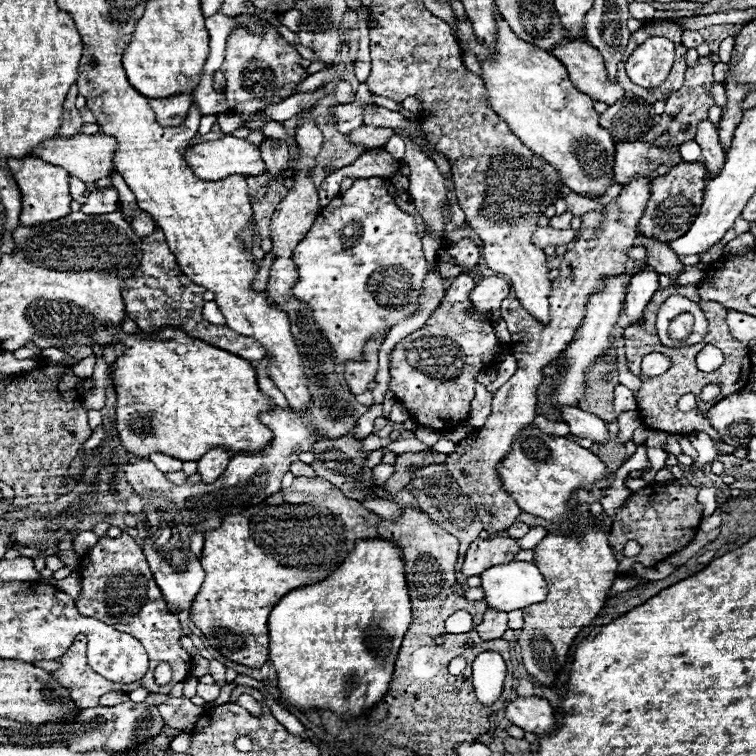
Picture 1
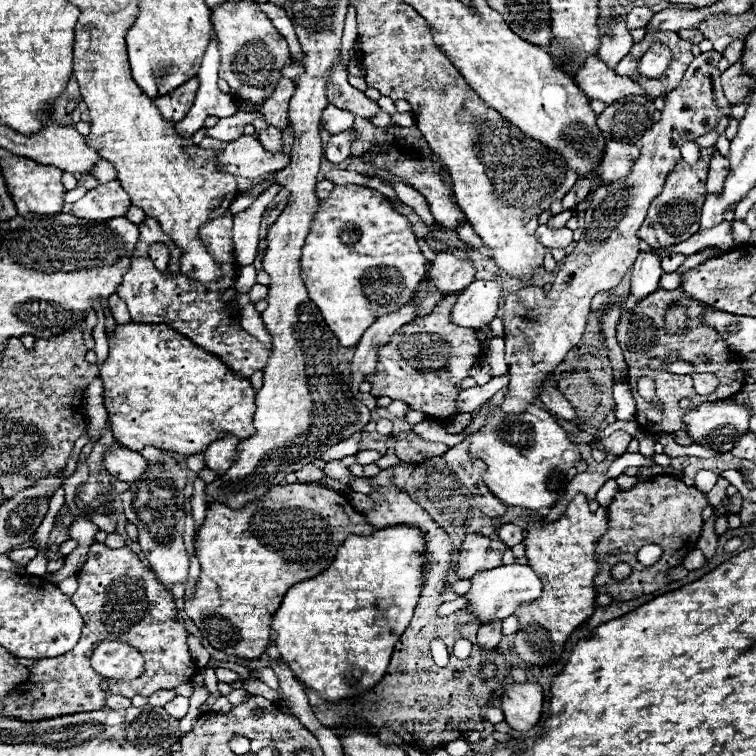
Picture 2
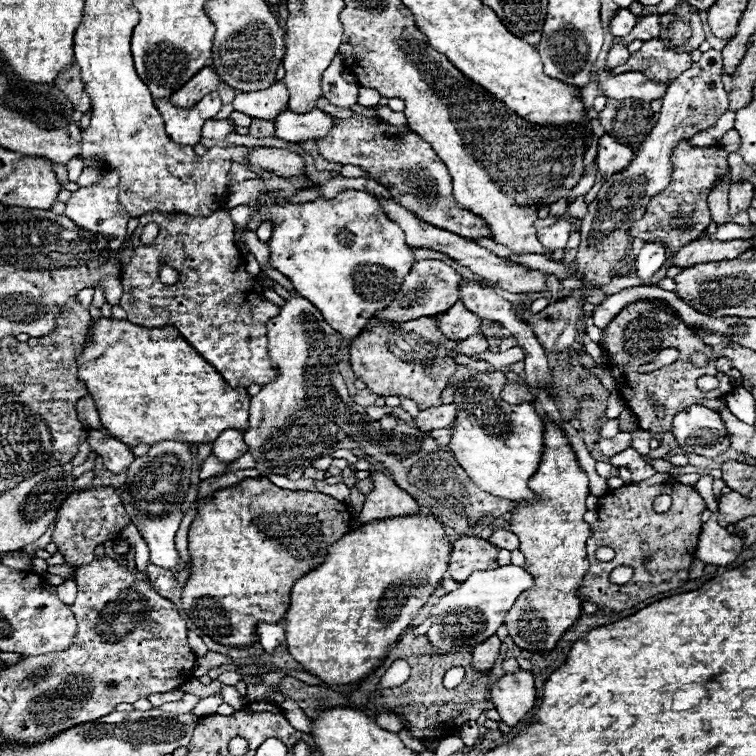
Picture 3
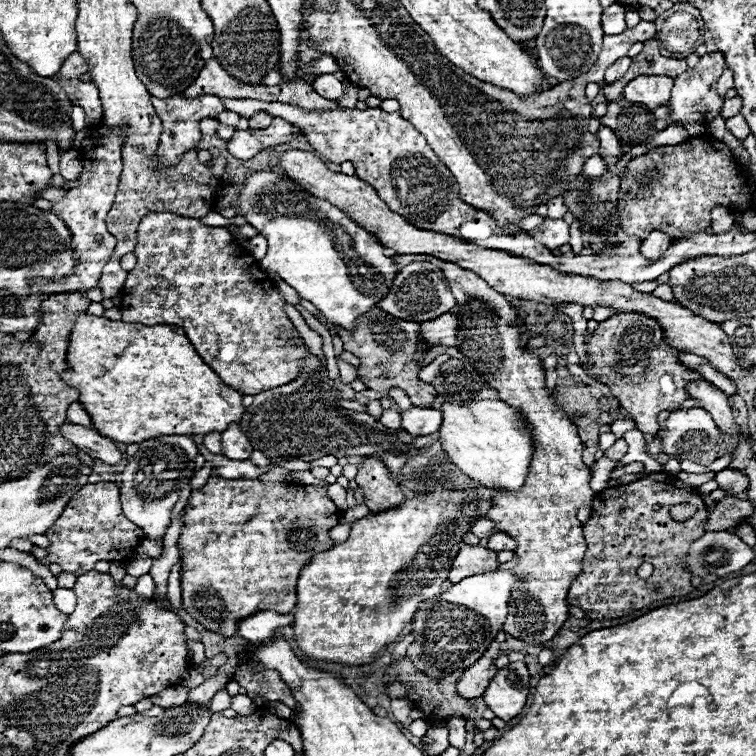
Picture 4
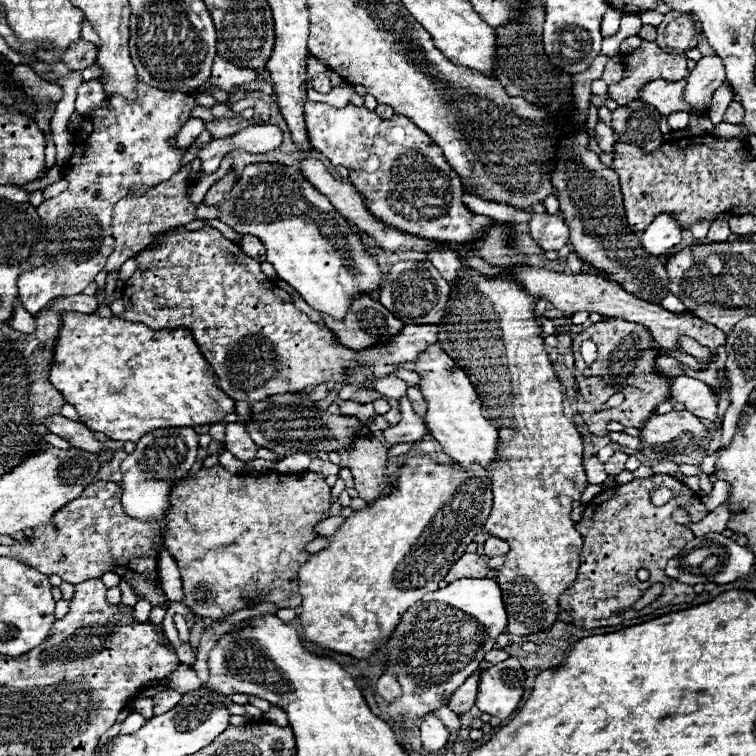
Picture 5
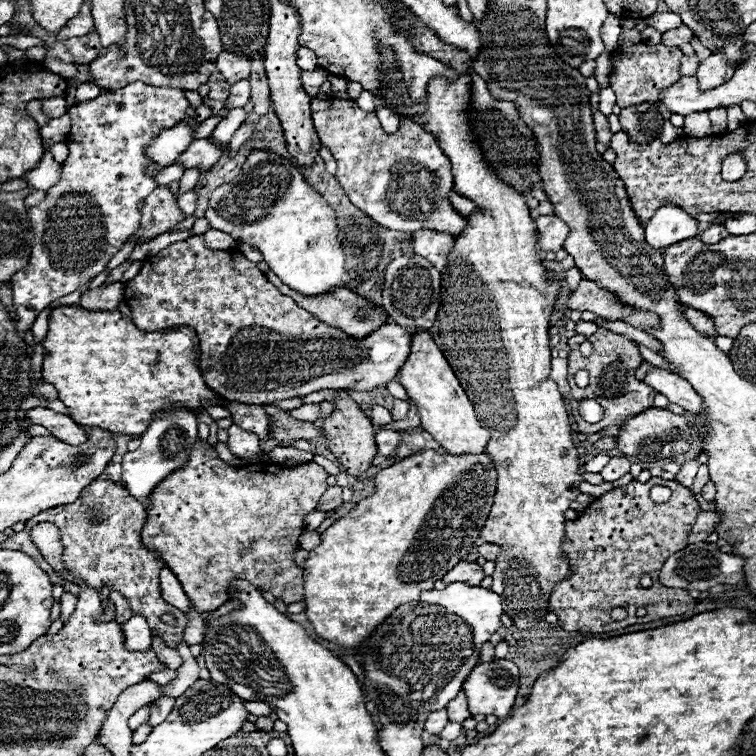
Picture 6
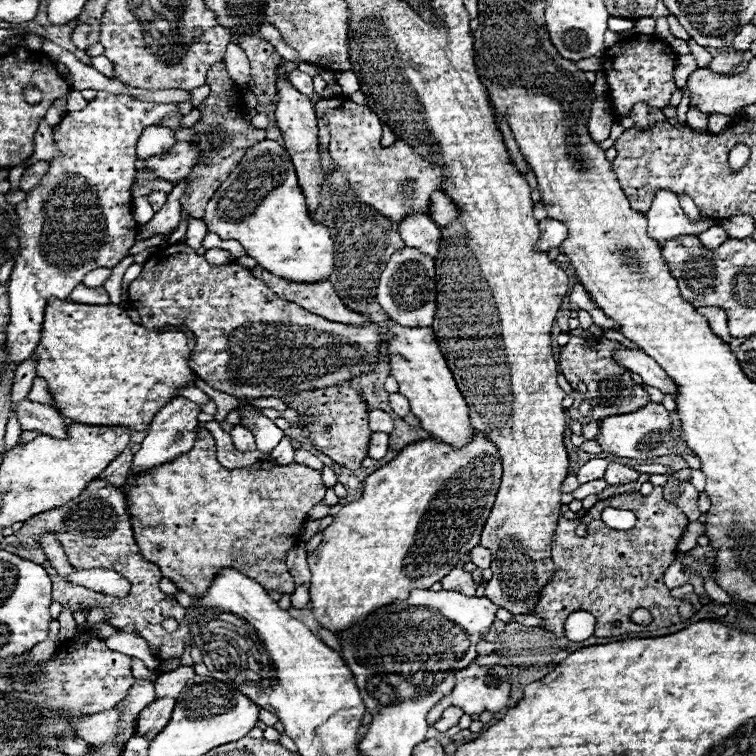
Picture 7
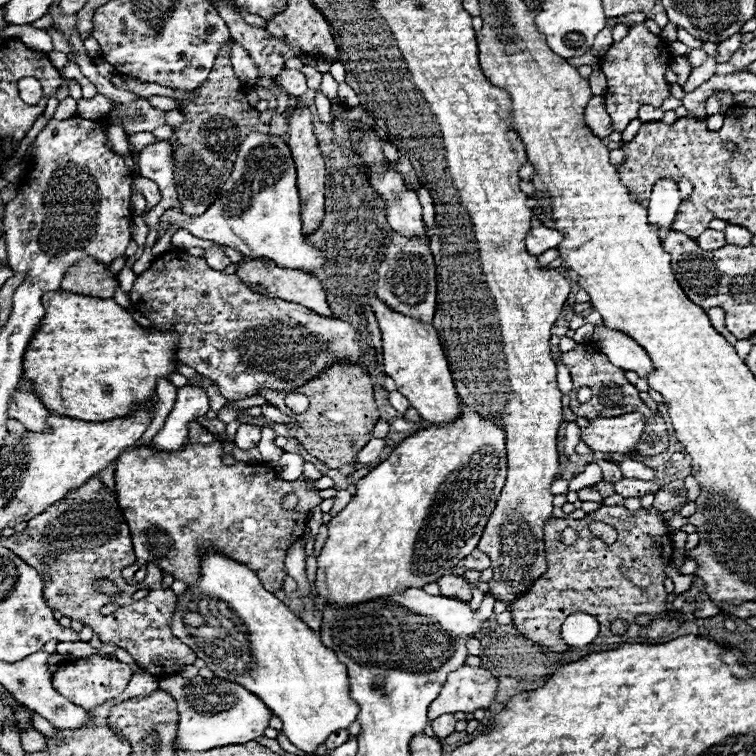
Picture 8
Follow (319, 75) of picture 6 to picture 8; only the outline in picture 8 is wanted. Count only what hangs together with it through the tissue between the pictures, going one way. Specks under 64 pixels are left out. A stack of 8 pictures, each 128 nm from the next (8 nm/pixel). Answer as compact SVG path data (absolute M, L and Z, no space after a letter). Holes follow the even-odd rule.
M284 68L284 70L280 72L280 76L276 78L276 82L280 82L282 88L284 88L290 96L302 96L302 94L308 90L308 88L306 88L306 78L304 78L304 74L298 72L298 70L288 70L288 68Z

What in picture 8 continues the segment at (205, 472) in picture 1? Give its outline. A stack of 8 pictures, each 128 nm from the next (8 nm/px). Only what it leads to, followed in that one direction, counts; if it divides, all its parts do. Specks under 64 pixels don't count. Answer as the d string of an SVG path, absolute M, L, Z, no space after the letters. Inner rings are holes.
M242 424L236 430L234 444L238 448L242 448L242 450L250 450L250 448L256 448L258 446L258 440L260 440L260 428L258 426L252 426L252 424Z

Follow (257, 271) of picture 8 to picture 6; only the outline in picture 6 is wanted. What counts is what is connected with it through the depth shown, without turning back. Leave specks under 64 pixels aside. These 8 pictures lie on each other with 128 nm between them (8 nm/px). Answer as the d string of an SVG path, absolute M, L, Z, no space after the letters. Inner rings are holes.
M266 272L266 278L282 292L282 294L286 294L286 296L292 296L294 300L296 300L296 304L300 304L304 310L308 310L308 312L312 312L318 320L322 320L322 322L326 322L328 326L334 326L334 328L340 328L342 332L346 332L348 336L352 336L352 338L366 338L368 334L372 334L374 330L378 330L380 326L384 326L384 324L388 324L388 314L380 308L380 306L376 306L376 304L372 304L370 300L366 300L366 298L362 298L362 296L358 296L358 294L354 294L352 290L348 290L348 288L338 288L336 292L330 292L328 296L318 296L318 298L308 298L308 296L300 296L296 290L292 290L292 288L288 288L286 284L282 284L280 282L280 278L274 274L274 272Z

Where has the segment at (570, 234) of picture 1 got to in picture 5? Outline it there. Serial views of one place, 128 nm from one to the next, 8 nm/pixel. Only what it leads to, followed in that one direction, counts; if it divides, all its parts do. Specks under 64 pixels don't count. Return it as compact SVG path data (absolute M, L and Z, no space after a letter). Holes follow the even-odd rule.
M532 214L530 234L544 250L560 250L568 242L568 226L554 214Z

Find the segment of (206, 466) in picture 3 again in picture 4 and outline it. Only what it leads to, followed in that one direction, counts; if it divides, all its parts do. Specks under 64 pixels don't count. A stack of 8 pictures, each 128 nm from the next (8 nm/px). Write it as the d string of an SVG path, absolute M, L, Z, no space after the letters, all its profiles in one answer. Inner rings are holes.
M203 444L199 446L199 453L212 464L212 472L222 478L258 478L260 474L268 472L256 468L250 460L230 460L222 454L212 454Z

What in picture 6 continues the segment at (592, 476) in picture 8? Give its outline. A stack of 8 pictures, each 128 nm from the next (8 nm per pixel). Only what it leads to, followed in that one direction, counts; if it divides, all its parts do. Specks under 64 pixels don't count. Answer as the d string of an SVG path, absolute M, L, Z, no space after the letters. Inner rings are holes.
M598 454L598 456L594 456L590 462L584 464L584 470L586 470L586 472L594 472L594 474L598 474L598 472L608 464L608 460L610 460L608 454Z

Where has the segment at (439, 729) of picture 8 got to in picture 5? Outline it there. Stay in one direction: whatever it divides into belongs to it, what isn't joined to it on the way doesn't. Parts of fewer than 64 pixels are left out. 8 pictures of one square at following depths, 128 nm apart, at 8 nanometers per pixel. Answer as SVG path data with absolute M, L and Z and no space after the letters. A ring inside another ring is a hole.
M484 662L472 676L466 678L466 682L452 694L450 702L448 702L448 708L454 710L458 716L468 712L474 702L476 702L476 696L478 696L478 684L480 684L480 674L488 668L488 662Z

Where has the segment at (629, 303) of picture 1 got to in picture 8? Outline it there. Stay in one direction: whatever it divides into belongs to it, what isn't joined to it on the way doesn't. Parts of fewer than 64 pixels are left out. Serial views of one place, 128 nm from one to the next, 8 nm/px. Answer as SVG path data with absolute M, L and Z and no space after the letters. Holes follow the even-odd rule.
M658 180L648 200L648 222L656 228L670 228L680 206L678 186L672 180Z

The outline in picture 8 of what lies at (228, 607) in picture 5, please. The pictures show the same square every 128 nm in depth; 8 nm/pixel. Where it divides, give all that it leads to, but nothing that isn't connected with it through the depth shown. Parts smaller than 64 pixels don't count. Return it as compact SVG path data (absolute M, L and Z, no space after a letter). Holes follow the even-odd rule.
M192 422L188 428L190 444L180 452L162 454L152 452L152 448L148 446L136 446L116 460L116 496L130 526L136 552L136 562L132 568L124 570L124 578L134 584L134 572L140 570L146 562L152 562L160 566L162 572L172 574L176 580L192 586L200 578L200 550L204 548L202 544L210 542L210 550L222 552L224 556L254 570L264 588L268 588L270 592L280 590L286 578L286 550L300 538L310 510L322 502L318 490L314 488L314 480L304 480L304 476L300 476L294 482L286 482L268 464L236 462L234 466L226 466L222 464L222 442L218 442L206 428L196 422ZM286 494L298 496L298 506L294 510L282 508L282 500Z

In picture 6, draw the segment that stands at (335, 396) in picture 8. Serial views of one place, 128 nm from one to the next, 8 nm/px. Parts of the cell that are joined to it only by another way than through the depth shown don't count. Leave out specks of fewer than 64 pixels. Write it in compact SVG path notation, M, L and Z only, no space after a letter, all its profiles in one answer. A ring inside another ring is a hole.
M338 392L338 396L332 400L336 402L336 410L322 424L324 444L340 460L340 464L350 476L360 478L372 466L372 460L378 454L376 440L374 440L374 426L370 418L358 408L358 404L348 396L348 392Z

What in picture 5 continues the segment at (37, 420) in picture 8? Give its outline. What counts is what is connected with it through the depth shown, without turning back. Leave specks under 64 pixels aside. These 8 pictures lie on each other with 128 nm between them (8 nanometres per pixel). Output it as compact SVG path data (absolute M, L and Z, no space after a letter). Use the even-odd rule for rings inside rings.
M50 416L46 420L46 424L48 424L48 430L52 434L58 434L60 438L68 440L74 448L82 448L82 450L88 450L92 454L104 454L104 452L108 452L104 442L96 440L94 432L90 428L86 428L82 422L68 420L64 416Z

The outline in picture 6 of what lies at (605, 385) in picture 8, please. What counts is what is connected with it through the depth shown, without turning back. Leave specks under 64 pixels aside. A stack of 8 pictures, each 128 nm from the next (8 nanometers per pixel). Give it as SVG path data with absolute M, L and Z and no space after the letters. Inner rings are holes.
M598 328L592 336L584 336L584 334L576 334L568 340L570 346L570 356L568 356L568 382L572 388L572 398L574 400L584 400L584 398L592 398L596 402L600 402L604 406L604 418L596 424L588 424L582 418L576 418L578 430L586 436L600 432L606 426L622 426L626 418L634 416L634 414L642 414L648 408L652 408L656 390L650 388L648 384L644 384L642 380L636 380L636 368L642 364L642 356L638 350L638 344L622 334L614 334L606 328ZM584 340L590 340L594 344L594 352L590 358L582 358L578 348ZM578 370L588 370L590 372L590 384L582 390L576 386L574 382L574 374Z

